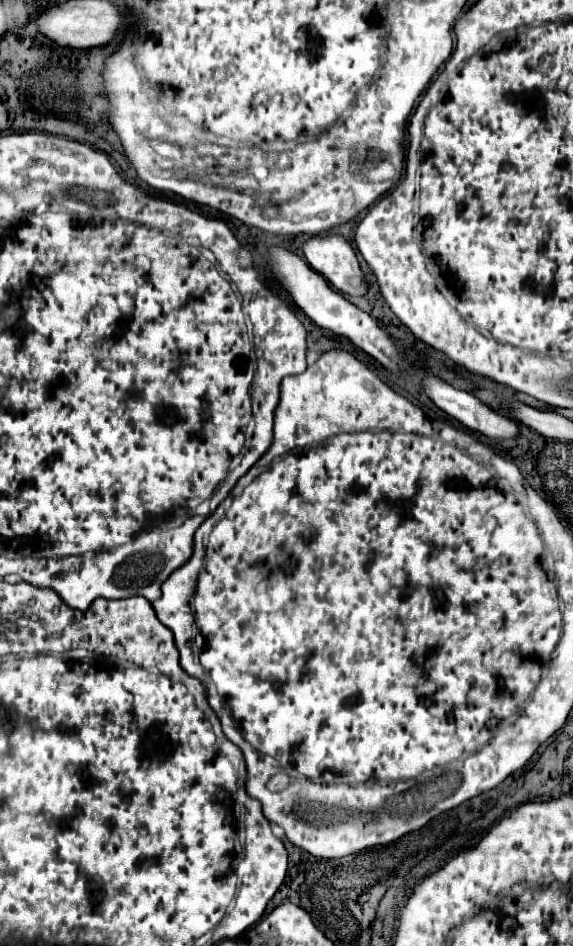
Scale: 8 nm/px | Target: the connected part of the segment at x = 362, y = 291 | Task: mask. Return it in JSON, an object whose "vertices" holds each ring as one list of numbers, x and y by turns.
{"vertices":[[340,235,312,237,304,243,306,261,314,271,338,291,350,297,364,297,368,293,366,277,360,269,354,249]]}

